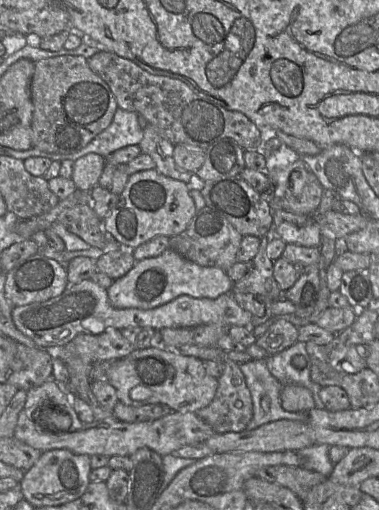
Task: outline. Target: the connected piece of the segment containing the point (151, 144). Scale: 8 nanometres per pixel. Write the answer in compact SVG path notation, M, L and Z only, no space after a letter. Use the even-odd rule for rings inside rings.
M146 125L143 129L143 138L139 143L141 153L151 156L160 174L187 184L192 173L177 168L173 158L174 146L152 126Z

